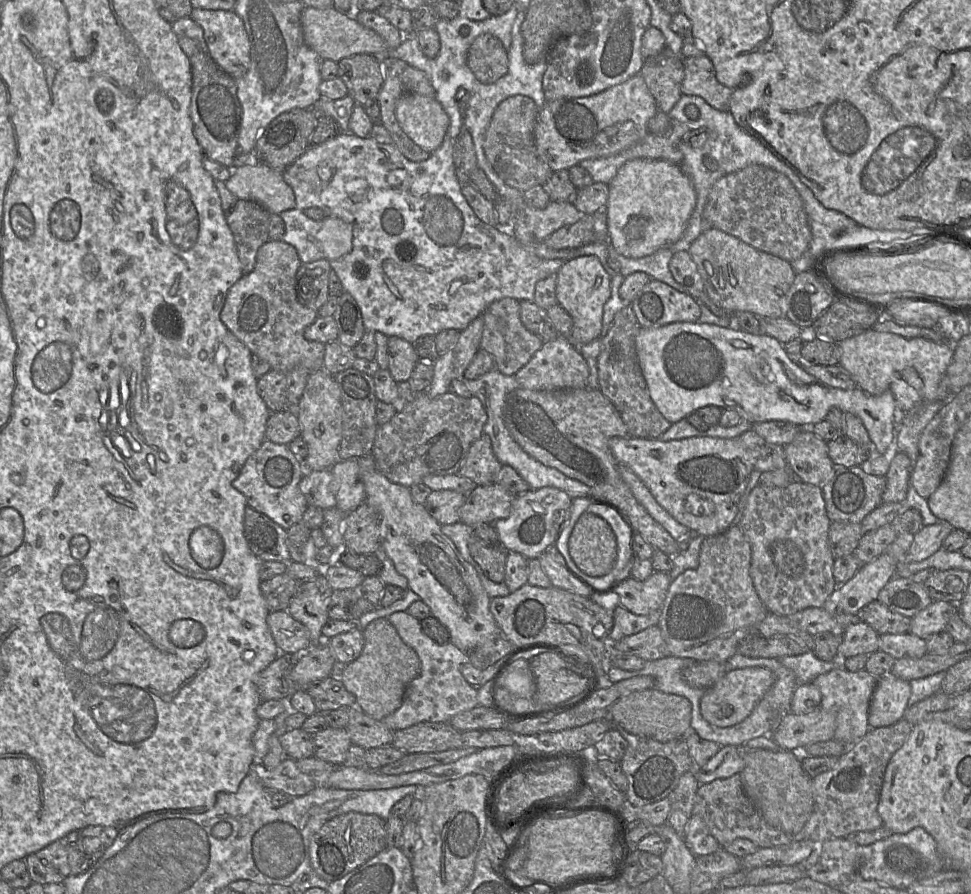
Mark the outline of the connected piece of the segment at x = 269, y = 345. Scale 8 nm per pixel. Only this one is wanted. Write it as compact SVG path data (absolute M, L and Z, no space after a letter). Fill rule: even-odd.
M269 239L257 251L256 263L252 272L243 275L227 292L220 320L250 351L268 362L271 369L284 374L295 367L305 367L309 372L324 369L325 344L309 341L304 337L305 329L318 317L312 310L296 298L295 277L301 261L296 249L282 240Z

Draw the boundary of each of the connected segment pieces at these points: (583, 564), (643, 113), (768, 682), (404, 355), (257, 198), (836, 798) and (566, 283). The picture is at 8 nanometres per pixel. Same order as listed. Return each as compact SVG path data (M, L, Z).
M585 512L571 532L568 550L581 571L592 577L602 577L614 567L617 557L616 537L603 518Z
M640 74L595 95L546 101L534 129L536 149L553 171L568 170L583 160L618 154L638 143L649 133L648 123L658 111Z
M760 666L727 671L714 685L706 689L700 701L700 713L706 721L717 727L734 726L751 714L774 682L773 672Z
M396 336L388 338L387 354L387 369L397 383L408 381L415 366L421 361L414 345Z
M253 160L244 166L232 169L225 186L237 199L254 201L271 214L280 214L295 207L294 192L283 179L283 173Z
M905 718L890 726L871 728L862 739L847 748L833 769L813 778L813 810L799 832L801 839L823 843L829 839L846 838L853 832L882 827L884 823L877 808L885 770L892 756L908 739L912 728Z
M583 255L565 261L556 274L556 298L572 317L569 341L583 346L598 338L602 331L603 308L611 296L611 276L594 255Z

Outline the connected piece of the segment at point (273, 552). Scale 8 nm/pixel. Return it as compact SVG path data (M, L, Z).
M249 505L244 513L244 534L251 551L263 562L291 560L287 530Z

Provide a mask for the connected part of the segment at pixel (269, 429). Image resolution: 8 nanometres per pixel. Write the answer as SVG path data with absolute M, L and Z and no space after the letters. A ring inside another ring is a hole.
M294 410L270 413L265 430L266 440L288 445L301 436L301 426Z

